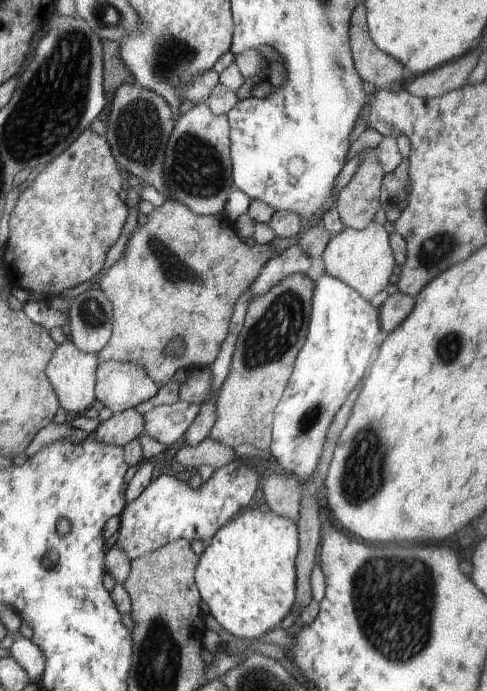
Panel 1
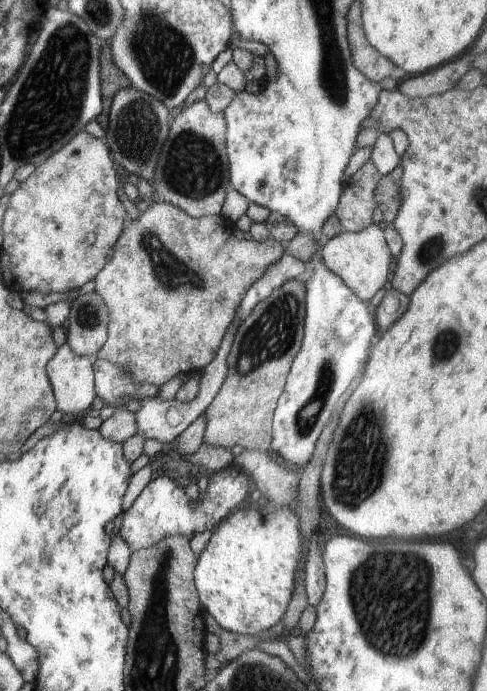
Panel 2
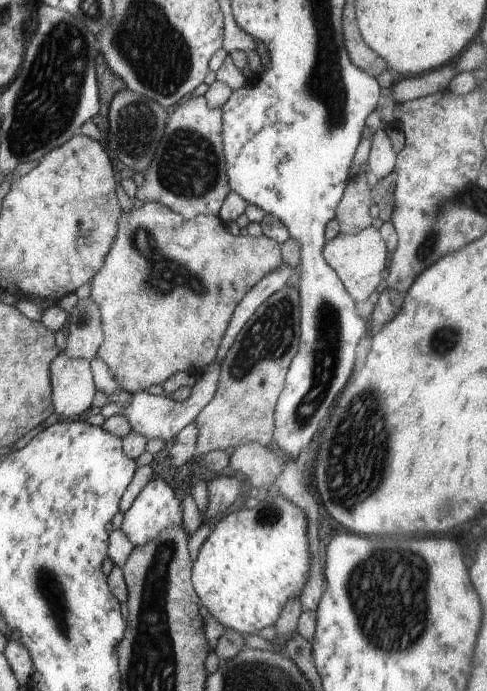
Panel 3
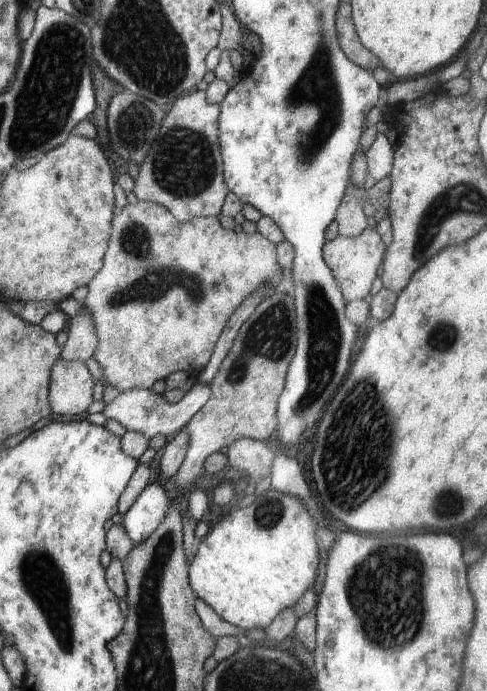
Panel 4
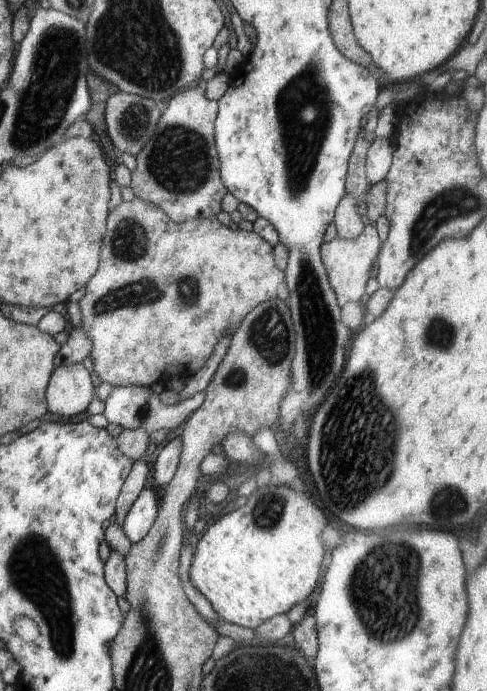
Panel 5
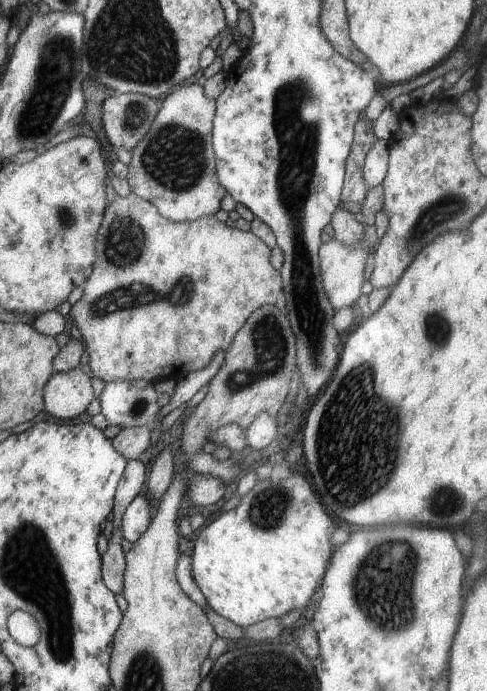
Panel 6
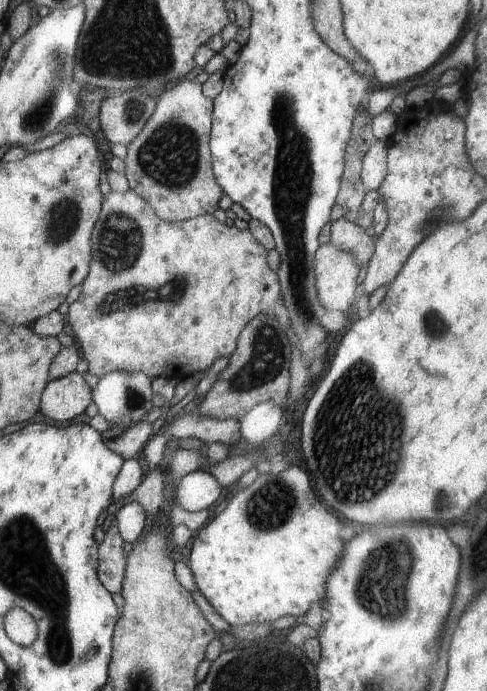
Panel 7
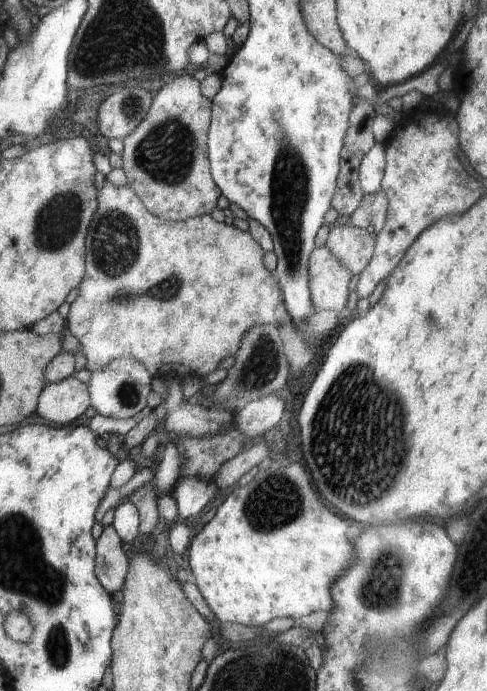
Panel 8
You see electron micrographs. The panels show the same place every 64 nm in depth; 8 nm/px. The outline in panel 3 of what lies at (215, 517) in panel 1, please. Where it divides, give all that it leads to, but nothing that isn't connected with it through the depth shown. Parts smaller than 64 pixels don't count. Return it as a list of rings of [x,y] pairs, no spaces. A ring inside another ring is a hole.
[[[219,475],[209,481],[207,502],[200,514],[200,521],[223,512],[237,498],[245,495],[246,482],[239,476]],[[162,478],[150,480],[141,488],[133,504],[125,510],[120,526],[121,532],[133,546],[144,545],[147,541],[154,539],[161,529],[167,527],[182,527],[181,525],[180,500],[177,499],[169,483]]]

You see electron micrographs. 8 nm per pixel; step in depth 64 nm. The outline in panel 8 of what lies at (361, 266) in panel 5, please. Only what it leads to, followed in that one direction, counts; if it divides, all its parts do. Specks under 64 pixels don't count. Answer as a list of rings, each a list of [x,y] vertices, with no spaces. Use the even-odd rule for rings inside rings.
[[[325,246],[315,247],[308,258],[308,289],[313,308],[331,309],[338,314],[346,312],[349,280],[352,274]]]

